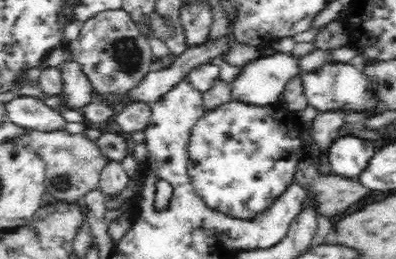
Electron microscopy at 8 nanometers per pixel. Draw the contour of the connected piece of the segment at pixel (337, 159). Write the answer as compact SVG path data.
M352 134L334 140L327 152L327 160L334 175L354 178L360 174L375 153L371 140L362 140Z

